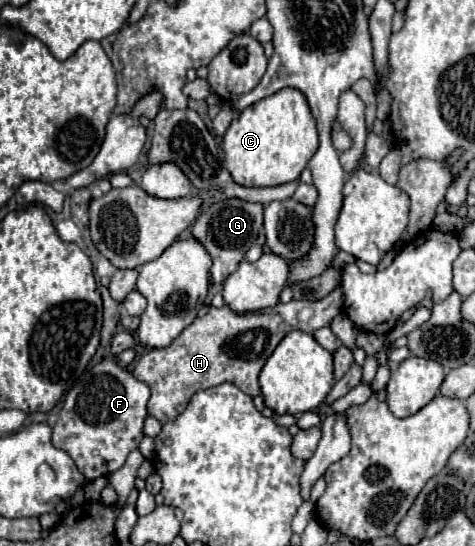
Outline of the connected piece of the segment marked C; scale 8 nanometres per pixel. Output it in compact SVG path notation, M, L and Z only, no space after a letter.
M284 88L248 106L224 134L226 168L242 186L280 186L298 180L314 152L318 150L316 120L310 114L304 94Z

